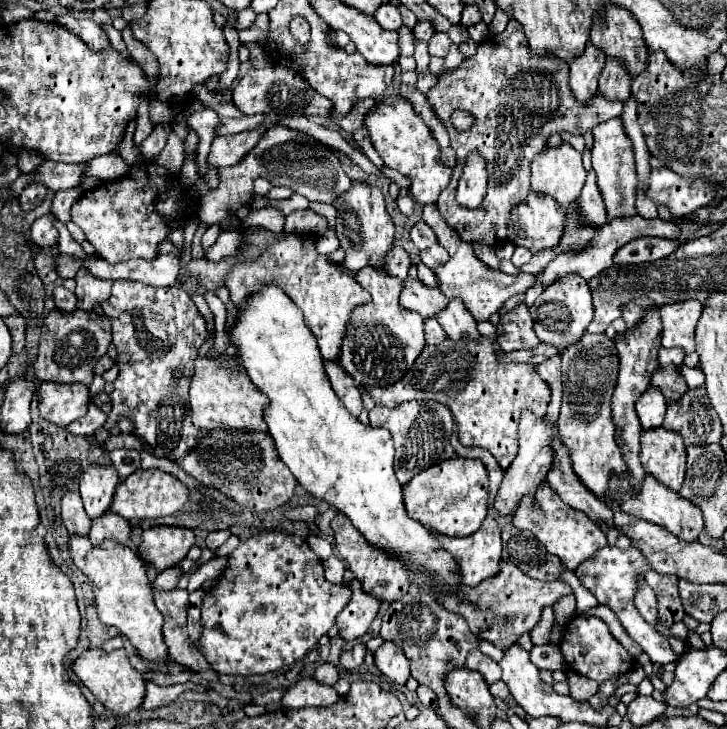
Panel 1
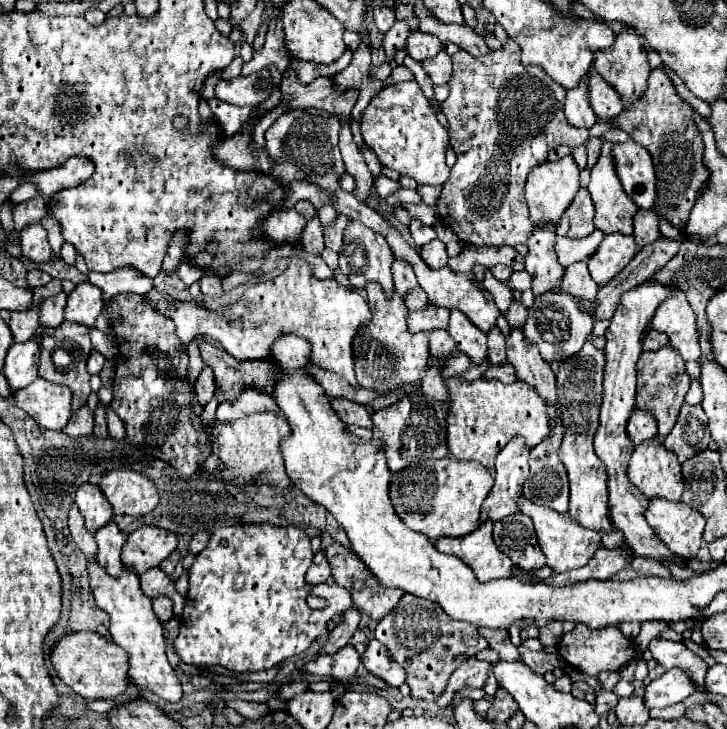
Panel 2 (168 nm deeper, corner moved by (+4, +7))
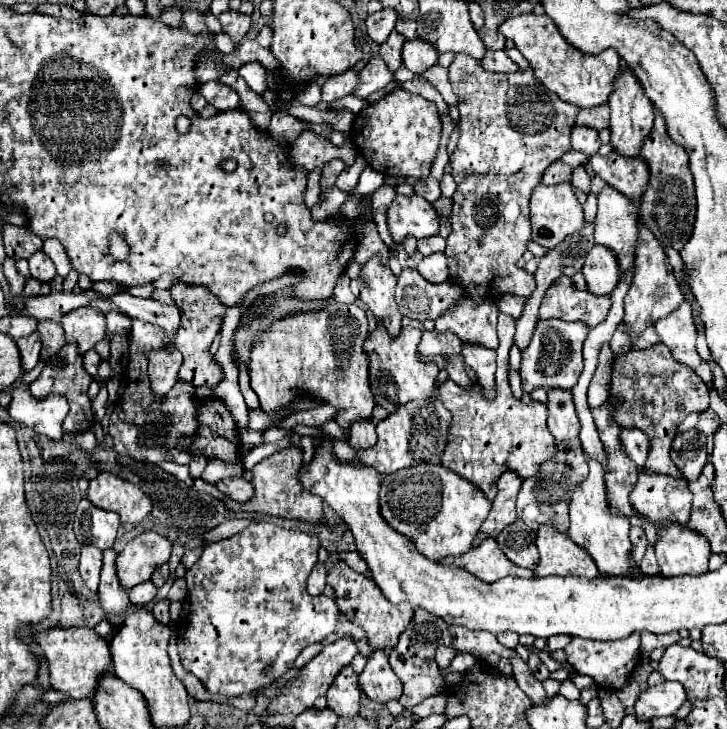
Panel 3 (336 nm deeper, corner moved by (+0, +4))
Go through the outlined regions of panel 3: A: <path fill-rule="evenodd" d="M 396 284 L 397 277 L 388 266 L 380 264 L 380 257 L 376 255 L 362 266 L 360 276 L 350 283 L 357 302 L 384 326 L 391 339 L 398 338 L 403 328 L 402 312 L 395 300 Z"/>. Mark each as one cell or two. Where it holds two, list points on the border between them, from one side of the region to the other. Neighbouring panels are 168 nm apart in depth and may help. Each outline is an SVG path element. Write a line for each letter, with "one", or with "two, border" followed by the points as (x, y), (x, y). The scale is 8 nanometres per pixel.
A: one

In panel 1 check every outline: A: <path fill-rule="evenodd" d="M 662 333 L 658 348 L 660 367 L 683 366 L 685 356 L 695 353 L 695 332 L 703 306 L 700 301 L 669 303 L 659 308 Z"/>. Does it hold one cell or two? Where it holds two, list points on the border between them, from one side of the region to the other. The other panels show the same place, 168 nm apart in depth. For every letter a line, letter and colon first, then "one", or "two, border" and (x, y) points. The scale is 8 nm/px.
A: two, border (661, 346), (679, 346), (685, 355)

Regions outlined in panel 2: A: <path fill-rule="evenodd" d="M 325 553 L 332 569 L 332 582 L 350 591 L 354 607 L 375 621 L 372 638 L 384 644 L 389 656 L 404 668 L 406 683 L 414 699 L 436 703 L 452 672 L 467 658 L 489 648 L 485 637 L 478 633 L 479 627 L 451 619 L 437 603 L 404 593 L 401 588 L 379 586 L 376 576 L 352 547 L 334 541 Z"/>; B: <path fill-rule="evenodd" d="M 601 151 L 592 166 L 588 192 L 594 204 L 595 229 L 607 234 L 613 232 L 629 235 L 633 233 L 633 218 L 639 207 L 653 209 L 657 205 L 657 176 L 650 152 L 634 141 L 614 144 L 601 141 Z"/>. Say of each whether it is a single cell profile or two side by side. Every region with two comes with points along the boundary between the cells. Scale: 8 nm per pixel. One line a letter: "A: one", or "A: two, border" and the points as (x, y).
A: two, border (405, 593), (399, 598), (397, 604), (375, 623)
B: two, border (617, 144), (612, 150), (617, 177), (621, 182), (623, 190), (638, 207)

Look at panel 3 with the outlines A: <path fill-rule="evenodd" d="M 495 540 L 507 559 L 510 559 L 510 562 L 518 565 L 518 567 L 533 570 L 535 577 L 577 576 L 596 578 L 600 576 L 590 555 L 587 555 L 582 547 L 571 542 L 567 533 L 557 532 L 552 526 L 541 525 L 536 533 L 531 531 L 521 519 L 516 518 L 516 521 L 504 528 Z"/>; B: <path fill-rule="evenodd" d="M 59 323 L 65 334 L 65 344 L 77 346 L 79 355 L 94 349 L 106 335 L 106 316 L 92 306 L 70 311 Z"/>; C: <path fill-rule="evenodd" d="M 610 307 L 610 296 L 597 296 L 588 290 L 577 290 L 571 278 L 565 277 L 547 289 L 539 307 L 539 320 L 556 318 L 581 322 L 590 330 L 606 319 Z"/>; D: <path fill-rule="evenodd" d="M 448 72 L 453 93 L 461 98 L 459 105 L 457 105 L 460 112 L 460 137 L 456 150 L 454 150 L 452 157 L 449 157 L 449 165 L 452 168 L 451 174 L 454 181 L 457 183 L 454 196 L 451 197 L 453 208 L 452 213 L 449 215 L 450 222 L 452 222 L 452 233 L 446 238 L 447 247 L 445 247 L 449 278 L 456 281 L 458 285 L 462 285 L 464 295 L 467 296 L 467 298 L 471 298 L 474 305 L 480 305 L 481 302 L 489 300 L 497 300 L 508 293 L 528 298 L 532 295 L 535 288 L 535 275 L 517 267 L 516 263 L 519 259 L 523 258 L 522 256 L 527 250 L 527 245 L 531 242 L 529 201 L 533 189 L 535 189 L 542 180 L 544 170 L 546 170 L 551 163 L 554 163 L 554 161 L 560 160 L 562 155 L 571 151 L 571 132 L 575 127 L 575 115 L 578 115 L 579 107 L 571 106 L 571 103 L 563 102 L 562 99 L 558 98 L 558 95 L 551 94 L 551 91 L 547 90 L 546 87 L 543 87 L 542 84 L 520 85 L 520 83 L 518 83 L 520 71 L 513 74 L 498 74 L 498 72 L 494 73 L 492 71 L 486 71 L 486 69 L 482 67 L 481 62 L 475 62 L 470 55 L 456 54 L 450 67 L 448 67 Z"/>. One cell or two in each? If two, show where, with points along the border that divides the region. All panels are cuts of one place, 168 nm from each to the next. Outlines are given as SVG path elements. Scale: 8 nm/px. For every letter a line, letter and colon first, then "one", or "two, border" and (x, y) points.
A: two, border (536, 533), (534, 535), (534, 542), (538, 551), (538, 562), (533, 570)
B: one
C: one
D: one

